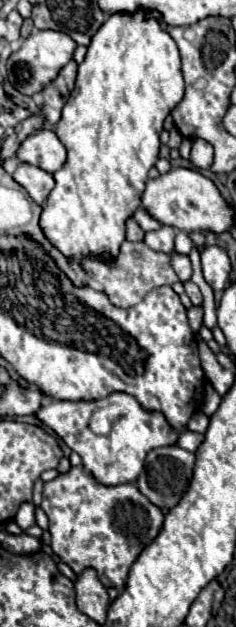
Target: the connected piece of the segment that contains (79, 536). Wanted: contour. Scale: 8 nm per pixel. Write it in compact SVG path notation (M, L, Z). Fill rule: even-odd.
M73 466L67 474L45 482L41 508L49 518L53 552L69 564L75 574L85 568L95 568L105 586L119 590L127 580L133 560L157 536L163 524L163 512L153 506L135 484L103 486L85 466Z

